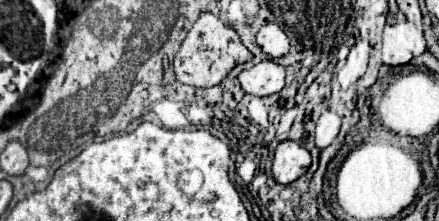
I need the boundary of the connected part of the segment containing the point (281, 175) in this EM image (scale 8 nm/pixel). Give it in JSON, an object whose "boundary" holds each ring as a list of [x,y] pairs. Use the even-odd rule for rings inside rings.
{"boundary":[[[285,140],[277,146],[273,158],[273,178],[279,184],[291,184],[307,172],[311,166],[311,154],[297,142]]]}

